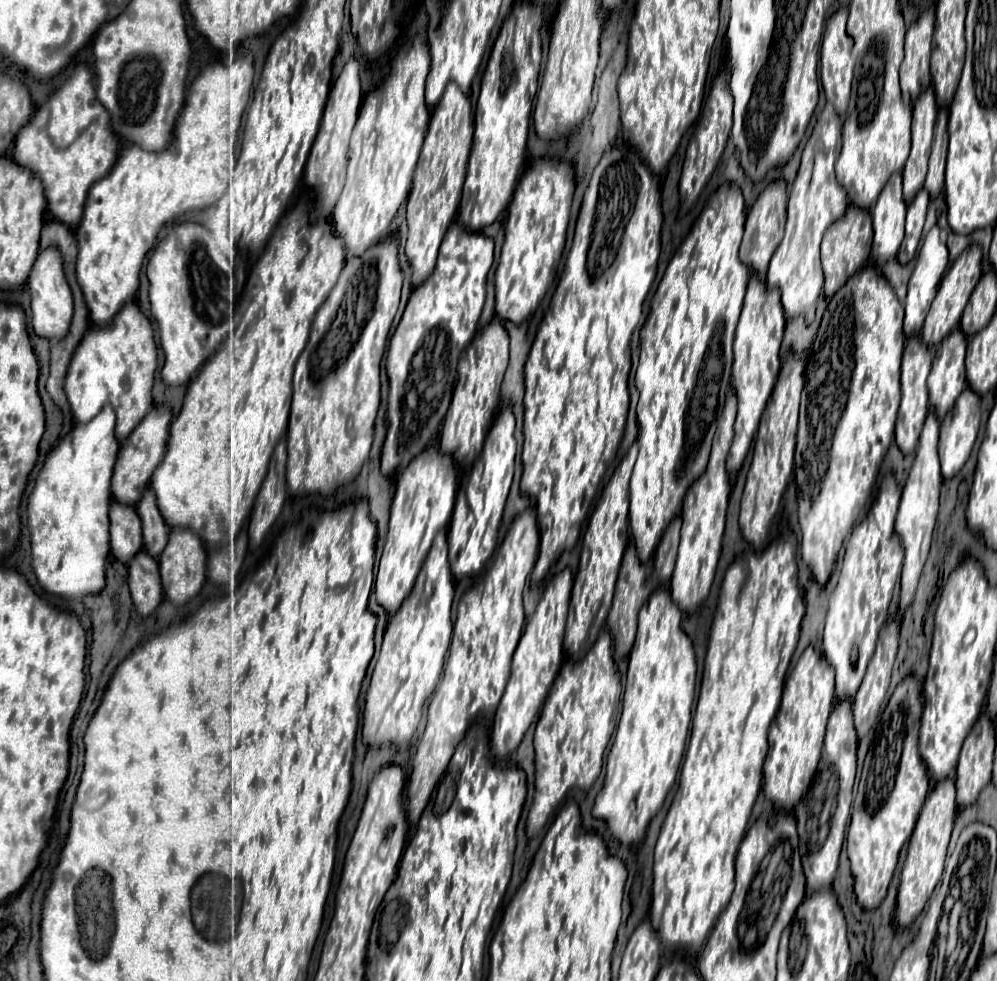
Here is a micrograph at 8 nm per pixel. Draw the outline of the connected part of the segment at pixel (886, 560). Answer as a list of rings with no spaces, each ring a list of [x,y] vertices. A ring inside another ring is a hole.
[[[886,476],[876,502],[868,516],[854,528],[842,562],[842,574],[836,592],[830,598],[830,608],[824,628],[824,658],[836,670],[836,698],[852,700],[862,684],[870,656],[876,650],[878,630],[888,618],[888,604],[892,600],[894,586],[900,578],[904,550],[894,534],[894,520],[900,502],[900,486],[894,476]]]

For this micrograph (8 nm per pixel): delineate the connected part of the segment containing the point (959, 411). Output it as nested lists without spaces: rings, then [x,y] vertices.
[[[966,388],[940,428],[940,462],[944,480],[954,478],[966,464],[980,428],[980,396]]]

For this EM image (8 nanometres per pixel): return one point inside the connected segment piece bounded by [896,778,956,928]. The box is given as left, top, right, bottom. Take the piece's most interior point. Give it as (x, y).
(924, 864)

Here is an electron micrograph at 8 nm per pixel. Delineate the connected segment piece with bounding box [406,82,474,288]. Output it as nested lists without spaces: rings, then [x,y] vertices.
[[[450,82],[440,104],[432,110],[424,148],[420,152],[412,190],[406,204],[408,208],[406,256],[412,266],[414,288],[424,284],[424,280],[428,280],[428,276],[432,274],[442,238],[456,216],[460,196],[462,196],[462,184],[466,176],[470,146],[472,146],[472,134],[474,134],[474,122],[472,122],[470,98],[456,84]]]

